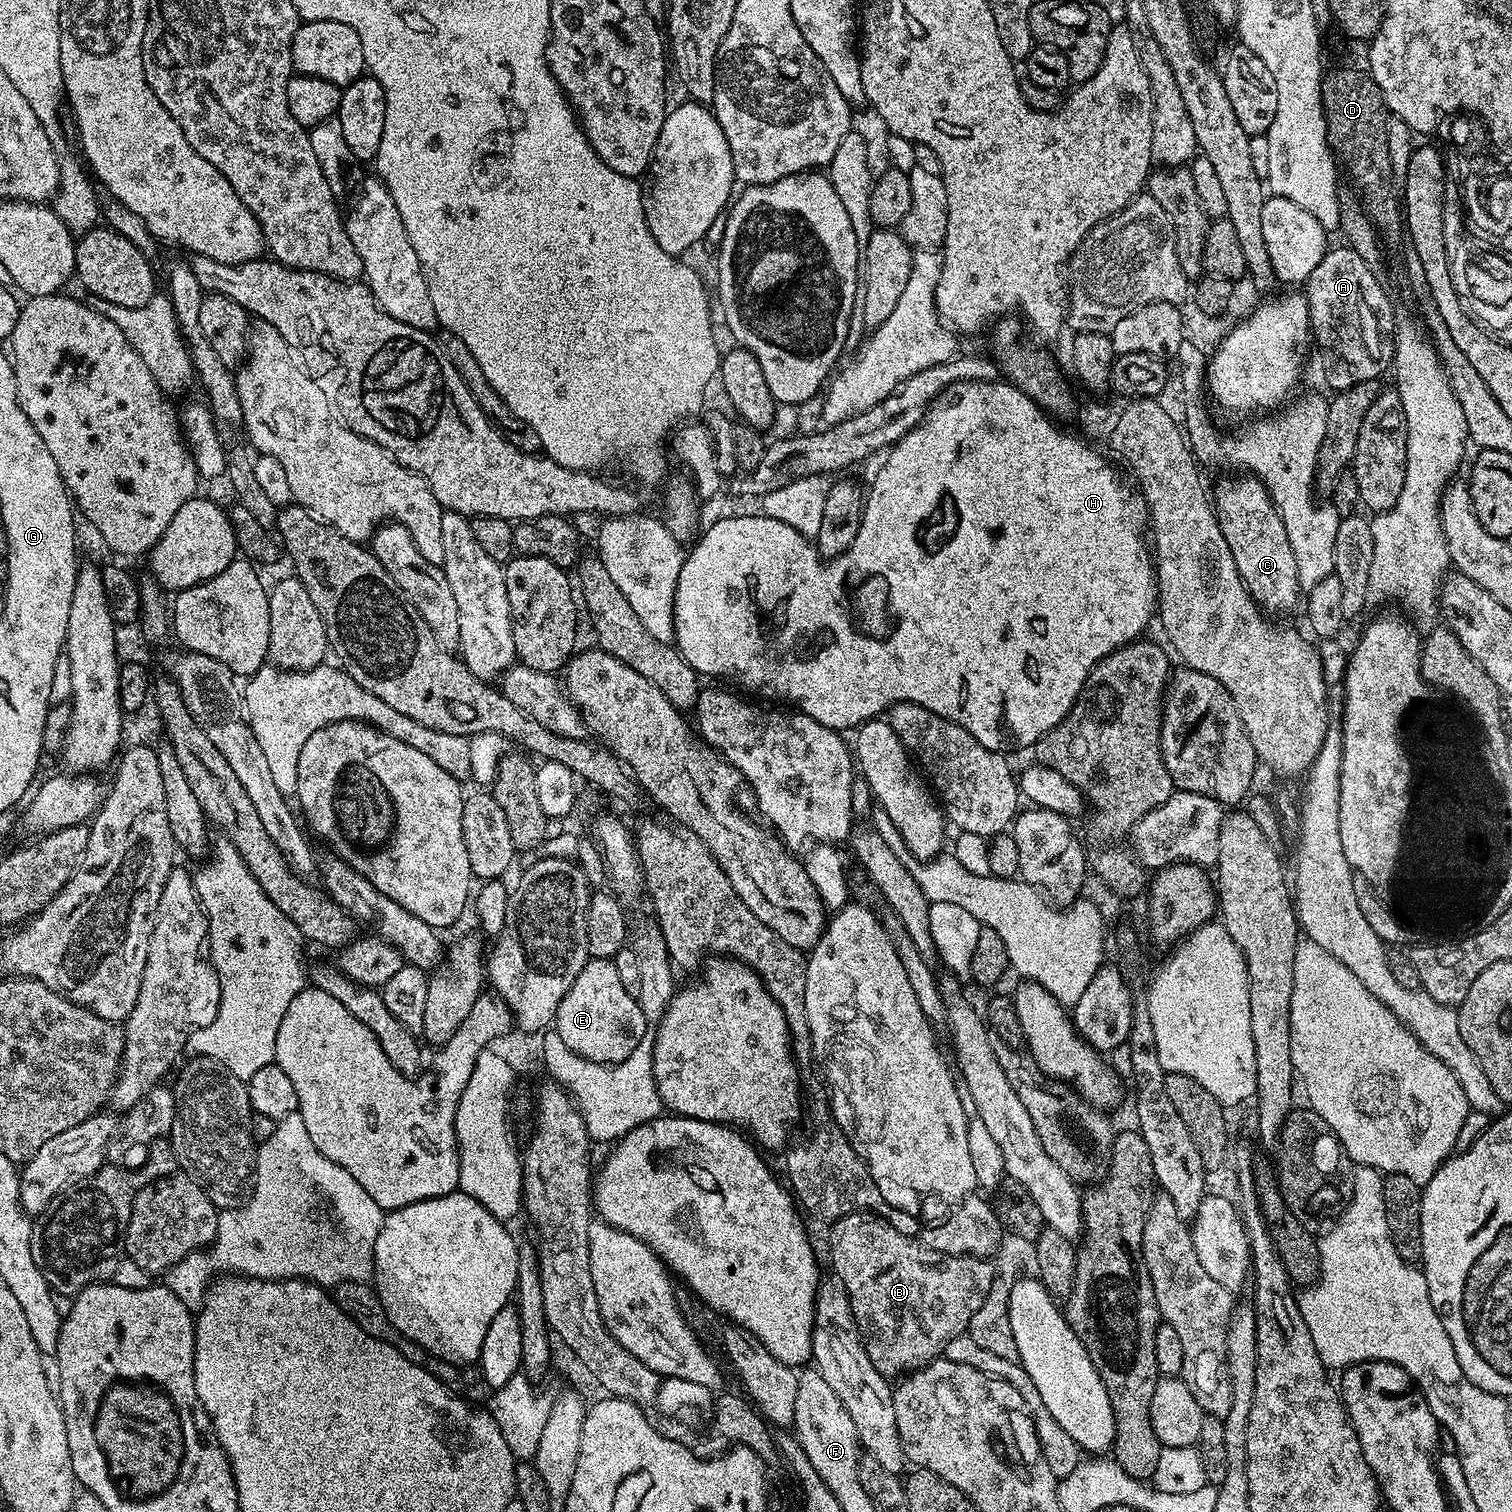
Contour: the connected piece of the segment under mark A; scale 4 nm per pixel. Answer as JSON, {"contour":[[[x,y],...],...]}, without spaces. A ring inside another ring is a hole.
{"contour":[[[1347,246],[1329,247],[1328,253],[1310,270],[1308,279],[1302,285],[1302,294],[1308,303],[1308,326],[1311,339],[1320,347],[1324,364],[1328,369],[1324,376],[1332,390],[1358,386],[1358,382],[1380,380],[1383,372],[1392,367],[1392,355],[1396,349],[1396,325],[1398,317],[1392,313],[1392,304],[1375,276],[1373,265],[1367,264],[1353,248]]]}

